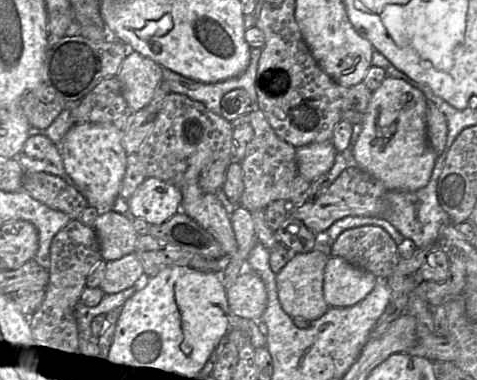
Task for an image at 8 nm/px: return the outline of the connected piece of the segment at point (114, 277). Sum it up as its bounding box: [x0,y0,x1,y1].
[100,252,143,294]

